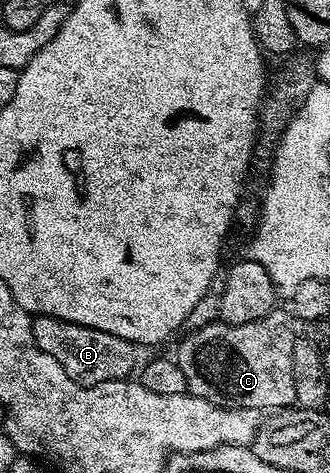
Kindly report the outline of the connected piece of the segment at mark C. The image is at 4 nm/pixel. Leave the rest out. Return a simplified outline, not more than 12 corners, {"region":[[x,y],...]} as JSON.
{"region":[[277,307],[217,320],[174,352],[218,407],[296,405],[298,325]]}

